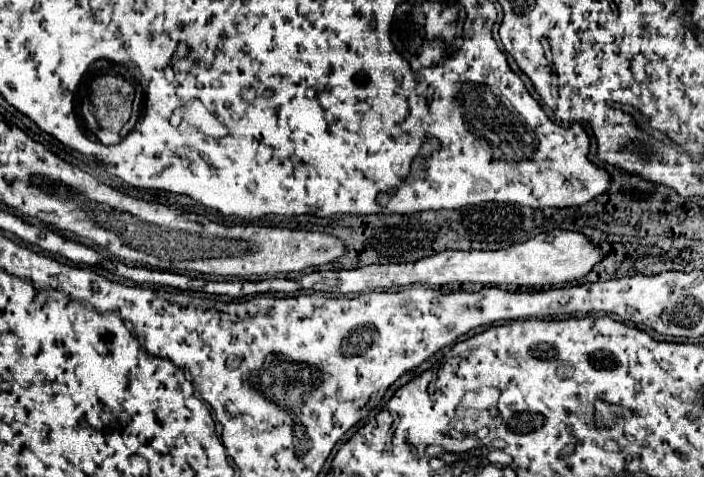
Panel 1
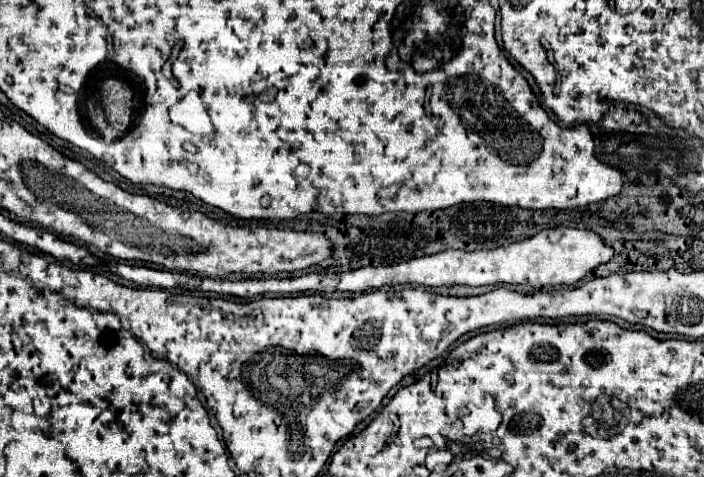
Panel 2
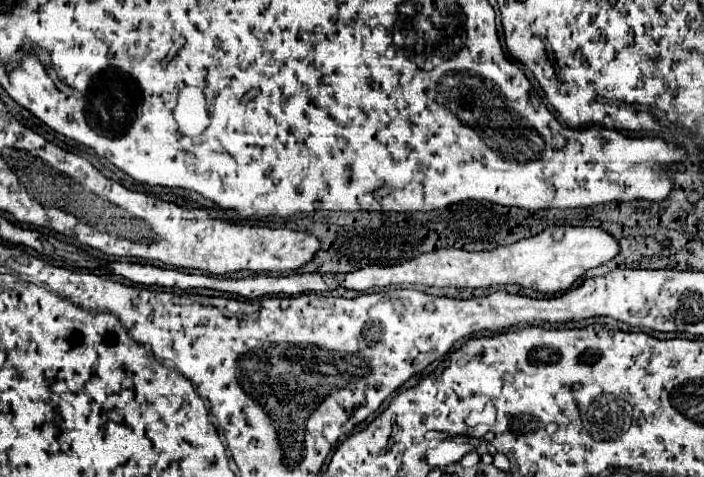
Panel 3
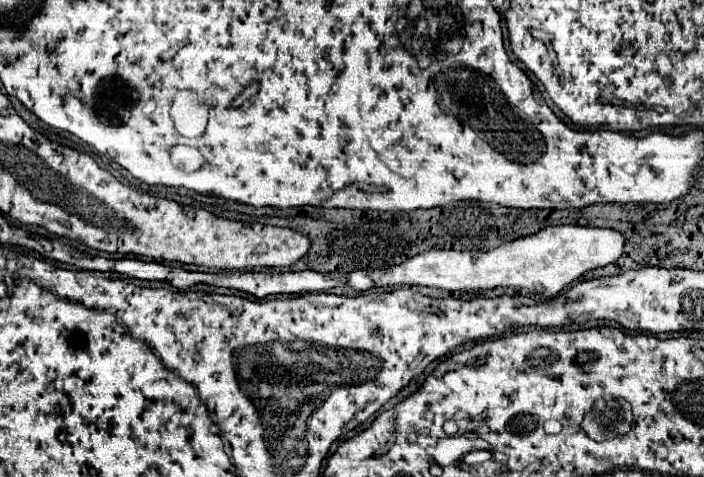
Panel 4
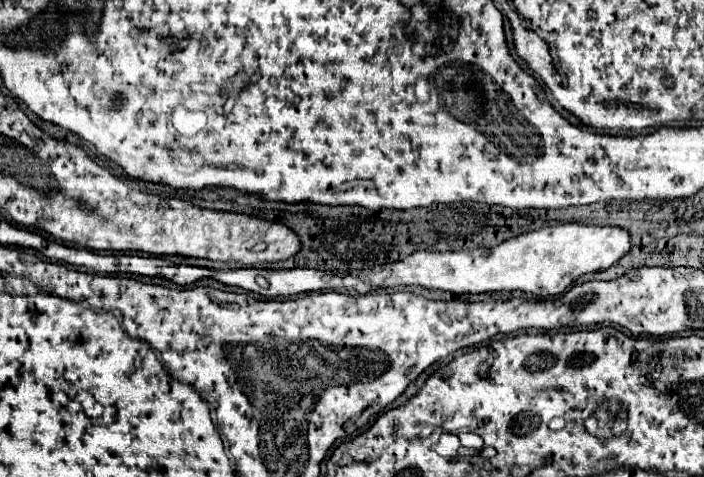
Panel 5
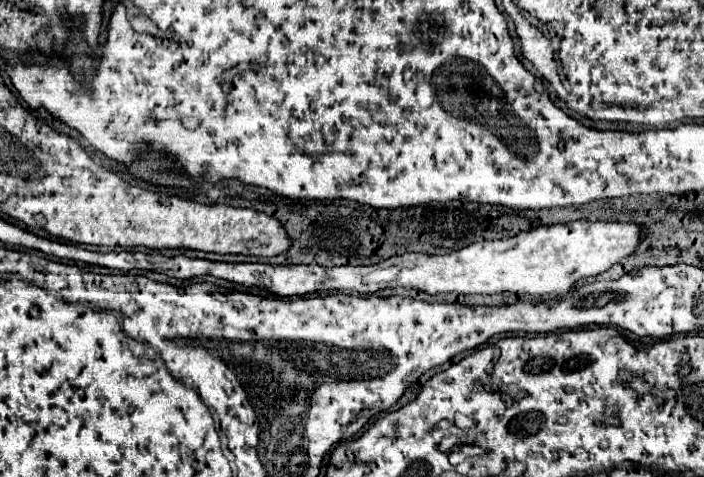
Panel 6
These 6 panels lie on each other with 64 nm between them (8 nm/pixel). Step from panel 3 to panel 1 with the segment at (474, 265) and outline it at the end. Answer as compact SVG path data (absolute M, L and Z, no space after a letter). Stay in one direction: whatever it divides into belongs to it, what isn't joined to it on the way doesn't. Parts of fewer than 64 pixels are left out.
M556 230L554 240L544 240L538 236L514 244L504 250L488 250L488 252L458 252L446 250L416 262L408 264L386 264L386 266L366 266L356 270L340 270L334 272L332 278L338 280L336 292L340 294L354 294L374 288L392 288L392 286L408 286L408 284L430 284L430 286L444 286L450 282L474 282L474 284L516 284L516 286L554 286L566 284L584 278L594 264L604 258L600 246L592 244L582 232L570 230Z

